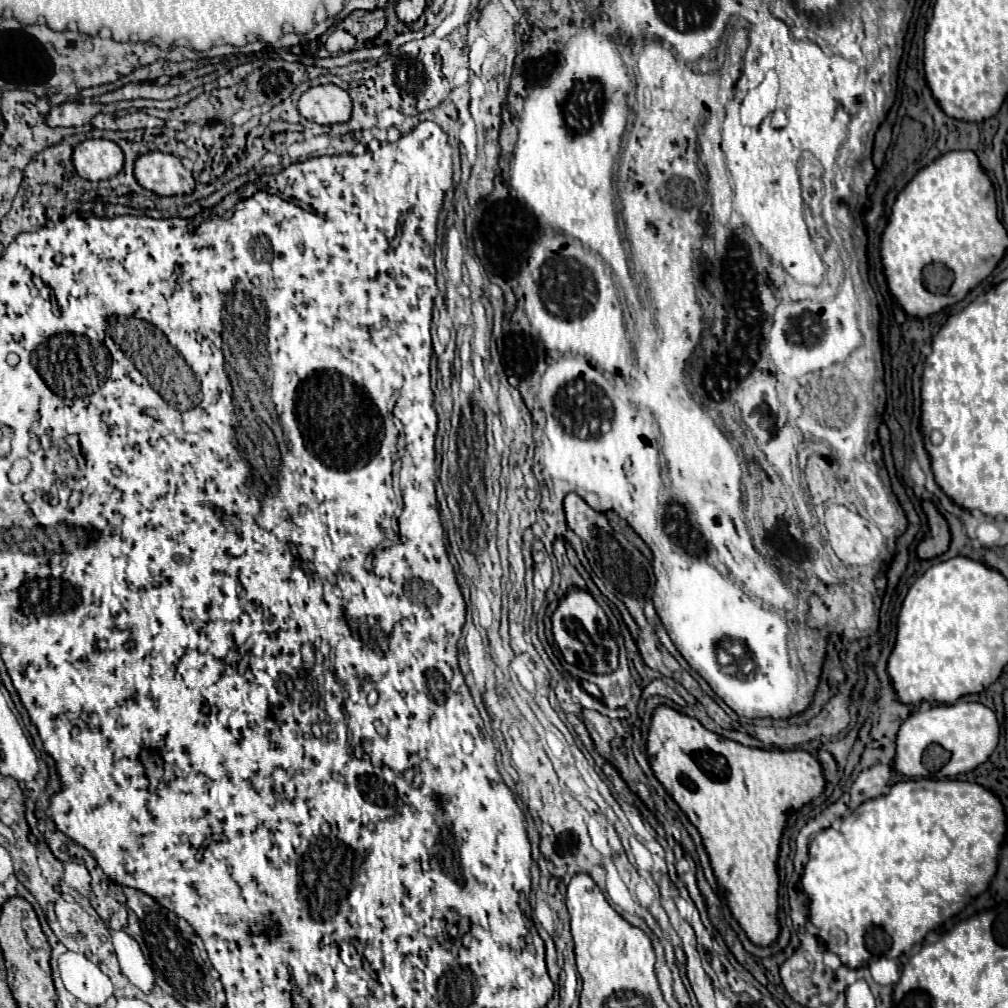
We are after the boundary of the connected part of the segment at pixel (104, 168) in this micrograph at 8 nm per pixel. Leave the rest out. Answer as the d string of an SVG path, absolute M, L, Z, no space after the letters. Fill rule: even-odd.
M86 139L74 147L72 163L80 177L88 181L102 181L120 173L124 155L114 141Z

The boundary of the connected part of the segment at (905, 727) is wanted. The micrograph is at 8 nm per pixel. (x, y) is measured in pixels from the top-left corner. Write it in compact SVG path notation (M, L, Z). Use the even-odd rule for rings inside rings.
M958 700L952 704L934 704L928 711L912 713L896 733L894 769L904 777L946 779L968 773L984 763L996 749L1000 737L996 715L977 702Z

